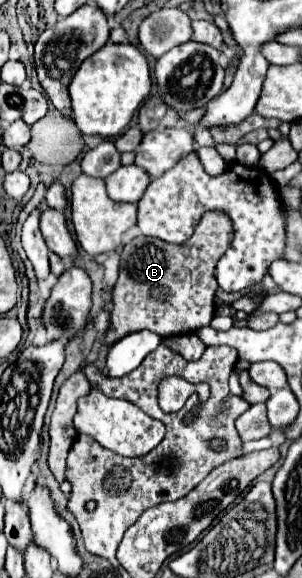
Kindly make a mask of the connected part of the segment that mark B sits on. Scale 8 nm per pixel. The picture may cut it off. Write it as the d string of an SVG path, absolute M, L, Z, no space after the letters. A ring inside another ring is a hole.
M207 210L191 240L181 246L151 236L137 236L125 244L121 252L119 280L113 286L111 328L117 334L107 334L105 342L115 342L125 334L143 328L167 338L207 326L215 314L213 298L219 288L213 270L227 246L231 246L233 234L233 222L223 210Z

